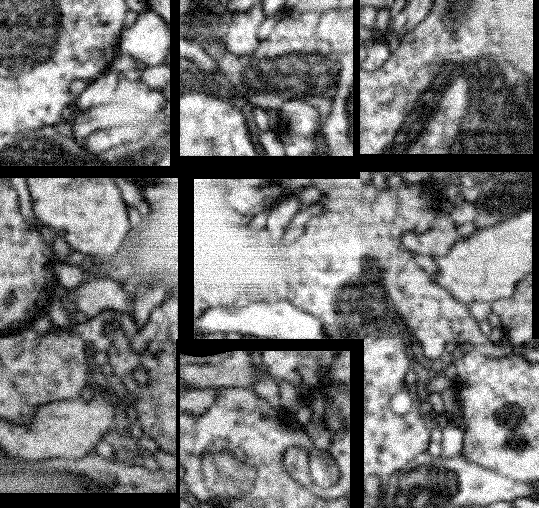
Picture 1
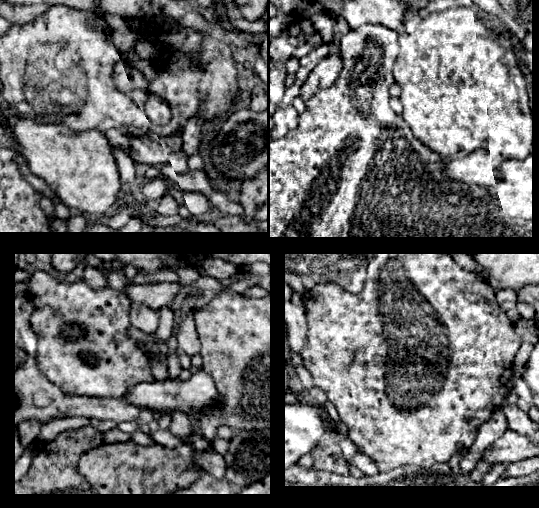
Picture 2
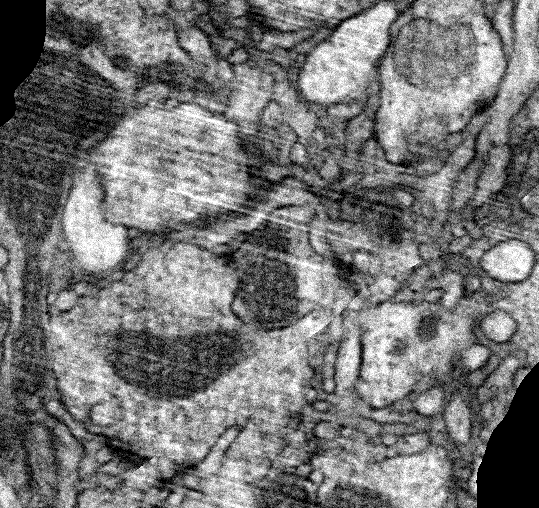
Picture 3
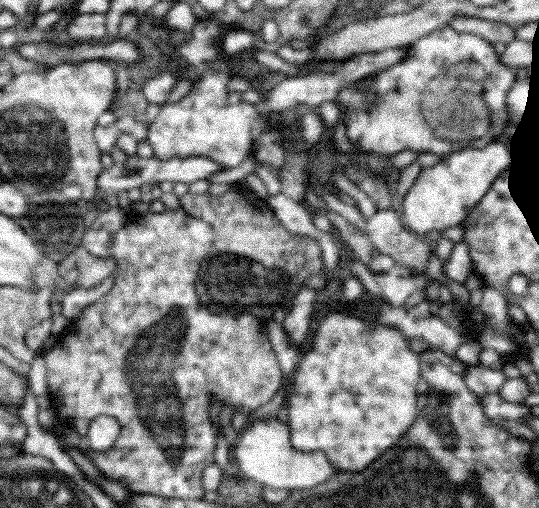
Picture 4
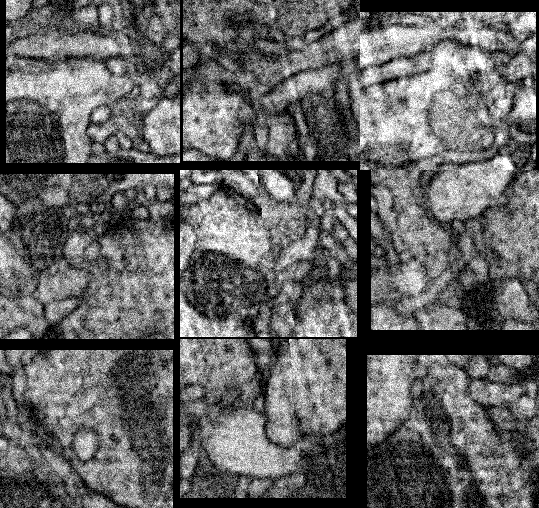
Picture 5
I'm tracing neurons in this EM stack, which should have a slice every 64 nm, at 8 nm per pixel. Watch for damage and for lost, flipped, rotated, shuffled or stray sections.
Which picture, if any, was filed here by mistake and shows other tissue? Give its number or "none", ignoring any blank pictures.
none

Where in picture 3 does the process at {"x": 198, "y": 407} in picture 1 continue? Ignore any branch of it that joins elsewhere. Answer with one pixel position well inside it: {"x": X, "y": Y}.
{"x": 501, "y": 20}

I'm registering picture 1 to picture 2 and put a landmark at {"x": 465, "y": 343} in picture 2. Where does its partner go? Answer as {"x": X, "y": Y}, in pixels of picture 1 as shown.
{"x": 75, "y": 9}

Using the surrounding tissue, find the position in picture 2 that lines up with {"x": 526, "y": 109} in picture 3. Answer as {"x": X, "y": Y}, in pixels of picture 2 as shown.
{"x": 119, "y": 12}

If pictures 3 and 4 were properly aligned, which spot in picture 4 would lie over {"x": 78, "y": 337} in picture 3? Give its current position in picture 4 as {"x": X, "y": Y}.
{"x": 175, "y": 466}

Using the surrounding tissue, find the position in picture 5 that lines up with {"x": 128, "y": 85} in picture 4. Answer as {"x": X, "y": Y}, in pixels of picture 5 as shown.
{"x": 123, "y": 79}

